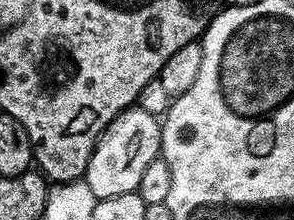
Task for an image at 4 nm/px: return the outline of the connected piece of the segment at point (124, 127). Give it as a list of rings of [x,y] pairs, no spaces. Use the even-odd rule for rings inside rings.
[[[133,107],[122,110],[100,132],[90,155],[88,170],[83,176],[83,180],[88,182],[90,191],[94,191],[96,198],[136,192],[138,182],[142,180],[146,167],[160,156],[161,124],[161,118],[150,115],[150,111],[142,111],[138,107]]]

